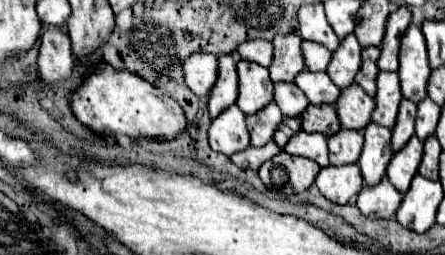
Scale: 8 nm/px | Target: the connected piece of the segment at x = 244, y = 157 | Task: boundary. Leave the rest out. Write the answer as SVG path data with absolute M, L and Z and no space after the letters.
M268 142L264 148L252 148L248 146L242 152L236 152L230 156L230 160L238 166L238 168L250 168L250 170L258 170L260 164L264 164L266 160L270 160L272 156L276 156L280 152L280 148L276 146L276 142Z

